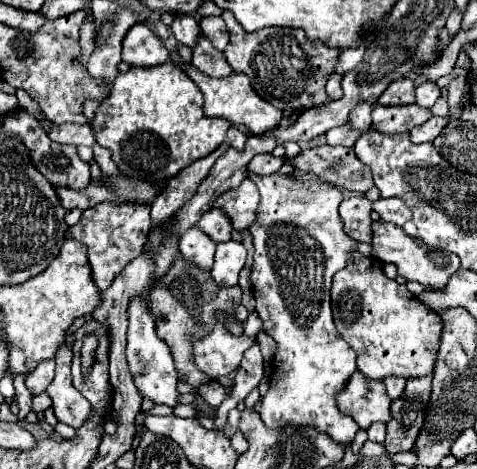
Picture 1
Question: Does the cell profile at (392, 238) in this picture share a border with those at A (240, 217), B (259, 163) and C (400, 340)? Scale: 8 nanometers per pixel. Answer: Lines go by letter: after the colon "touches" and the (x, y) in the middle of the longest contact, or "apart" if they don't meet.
A: apart
B: apart
C: touches (378, 259)

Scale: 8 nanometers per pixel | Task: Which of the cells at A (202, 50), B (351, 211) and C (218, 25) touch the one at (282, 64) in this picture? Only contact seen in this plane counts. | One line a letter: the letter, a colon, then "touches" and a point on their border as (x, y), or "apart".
A: touches (228, 62)
B: apart
C: touches (227, 32)

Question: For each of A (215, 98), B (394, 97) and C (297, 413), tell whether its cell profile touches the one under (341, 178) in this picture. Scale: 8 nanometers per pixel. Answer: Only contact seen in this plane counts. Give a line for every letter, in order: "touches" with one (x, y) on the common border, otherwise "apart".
A: apart
B: apart
C: touches (320, 177)

